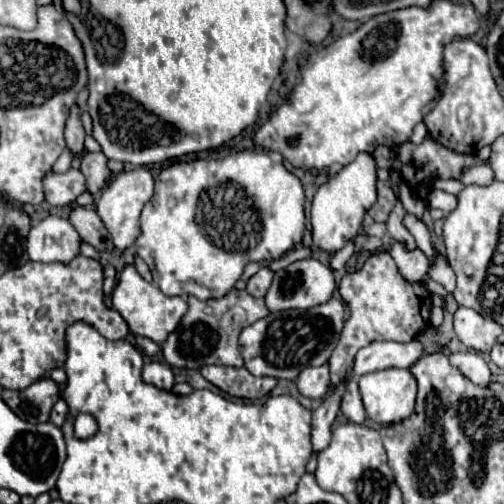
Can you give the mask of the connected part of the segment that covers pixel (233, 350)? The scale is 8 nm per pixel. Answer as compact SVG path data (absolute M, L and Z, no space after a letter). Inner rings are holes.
M232 289L222 299L200 301L196 297L188 297L188 313L180 319L176 331L168 335L162 345L164 359L170 367L178 369L200 369L202 365L228 365L242 367L244 361L238 351L238 335L246 325L252 325L258 319L264 319L268 309L264 299L256 299L246 291ZM228 319L228 321L226 321Z

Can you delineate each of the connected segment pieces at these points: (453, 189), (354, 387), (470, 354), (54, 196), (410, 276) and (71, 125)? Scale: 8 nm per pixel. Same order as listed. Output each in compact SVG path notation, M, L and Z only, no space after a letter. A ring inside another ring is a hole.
M450 179L450 181L436 181L434 187L442 189L442 191L448 191L448 193L452 193L452 195L458 195L458 193L464 189L464 183Z
M352 377L346 387L344 387L344 395L340 401L340 411L352 421L352 423L364 423L366 421L366 411L358 393L358 379Z
M462 351L462 353L452 353L450 357L452 367L458 367L472 383L476 385L488 385L490 383L490 369L486 365L486 361L480 357L480 353L476 351Z
M68 169L66 173L48 171L48 175L44 175L42 179L42 187L44 187L46 203L54 207L70 205L78 199L78 195L86 191L84 175L78 169Z
M394 241L390 247L390 255L394 257L402 277L410 283L422 281L422 277L428 273L428 257L416 247L416 249L406 249L404 243Z
M76 105L72 107L70 117L66 121L64 137L66 137L66 145L72 151L72 155L84 153L84 127L82 127L82 121L80 121L80 109Z

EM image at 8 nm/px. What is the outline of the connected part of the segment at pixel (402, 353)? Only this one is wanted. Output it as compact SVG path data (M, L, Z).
M374 341L368 347L362 347L356 353L352 373L356 377L364 373L372 373L388 367L410 367L422 355L422 345L418 341L412 343L396 343L396 341Z

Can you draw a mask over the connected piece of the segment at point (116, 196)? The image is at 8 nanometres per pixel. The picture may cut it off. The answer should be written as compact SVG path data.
M144 167L118 173L108 183L108 187L102 191L102 195L96 203L96 213L100 215L104 227L108 229L116 251L124 251L136 243L136 239L140 235L140 211L150 201L152 193L154 193L154 179L152 179L150 171Z

